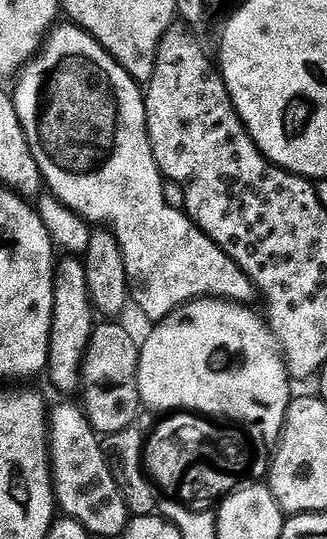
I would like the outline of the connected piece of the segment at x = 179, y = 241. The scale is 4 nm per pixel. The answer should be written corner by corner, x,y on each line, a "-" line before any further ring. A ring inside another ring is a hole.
65,22
65,25
63,24
52,29
51,35
44,45
43,55
40,57
40,60
42,59
42,74
53,76
49,80
49,85
45,88
45,94
41,89
40,82
37,80
31,81
30,84
25,84
23,91
28,96
34,96
38,101
43,96
43,103
53,104
55,106
55,114
59,116
59,112
63,114
63,110
59,108
59,104
63,100
65,100
65,110
69,112
71,108
75,110
75,108
85,108
85,104
95,104
99,90
103,90
101,94
105,98
109,98
111,96
107,92
107,90
111,90
109,86
121,86
121,90
117,90
117,94
121,94
121,96
123,96
123,86
127,86
127,94
125,96
131,96
131,104
133,104
135,112
133,112
133,116
131,116
131,112
127,112
129,110
129,98
127,98
121,104
123,112
125,112
125,128
119,132
119,144
123,144
123,146
119,146
117,154
113,156
115,162
111,166
111,176
107,174
107,184
103,184
99,188
99,192
103,194
103,202
99,204
99,208
97,206
91,208
89,222
97,226
111,223
109,221
113,222
111,226
117,233
118,242
121,243
127,278
133,291
131,296
132,303
134,305
137,303
141,307
142,314
149,319
149,322
156,322
158,320
165,320
177,308
182,308
190,300
198,298
226,298
234,302
253,302
249,300
259,296
259,292
245,271
214,240
207,238
204,232
194,225
193,221
189,219
182,209
169,208
167,206
165,201
166,181
157,169
157,163
153,157
153,147
149,141
149,127
145,117
145,98
142,85
134,80
129,75
129,71
94,36
89,35
84,28
72,22
-
125,144
137,144
137,150
125,148

